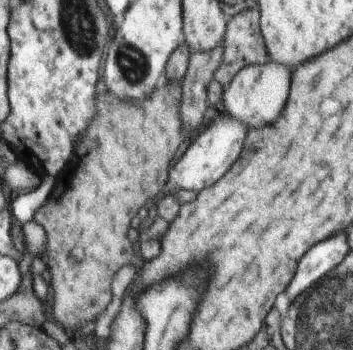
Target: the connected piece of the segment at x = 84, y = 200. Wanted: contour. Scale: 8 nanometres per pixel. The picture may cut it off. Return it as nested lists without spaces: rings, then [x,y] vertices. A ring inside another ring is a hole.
[[[156,88],[153,92],[137,101],[118,100],[108,90],[98,93],[96,118],[90,121],[86,134],[73,146],[69,162],[54,182],[56,188],[52,188],[46,202],[34,213],[33,220],[46,232],[45,256],[48,258],[46,265],[52,288],[52,314],[57,325],[68,333],[83,322],[95,320],[106,308],[110,302],[110,280],[120,266],[142,264],[142,260],[132,252],[126,230],[140,204],[152,198],[166,184],[166,172],[170,168],[168,164],[178,142],[182,140],[178,128],[178,102],[170,98],[166,88]]]

